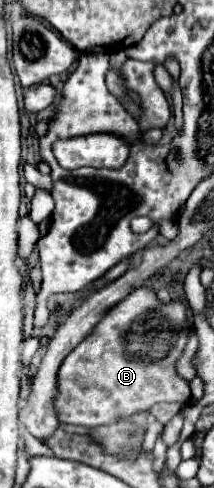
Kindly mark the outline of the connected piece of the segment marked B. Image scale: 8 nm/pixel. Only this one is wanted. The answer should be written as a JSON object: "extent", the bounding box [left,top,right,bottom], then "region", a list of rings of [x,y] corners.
{"extent":[58,287,190,427],"region":[[[148,287],[134,289],[92,329],[92,333],[62,361],[58,369],[58,421],[66,425],[98,427],[110,425],[118,419],[130,417],[134,413],[148,411],[154,403],[186,403],[190,395],[190,385],[176,373],[176,361],[188,343],[188,307],[180,299],[170,299],[162,303],[156,291]]]}

